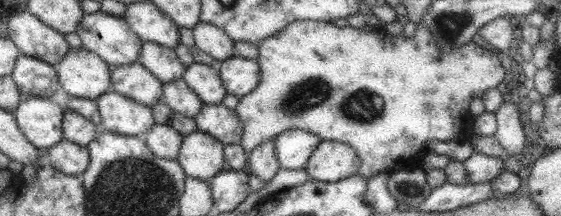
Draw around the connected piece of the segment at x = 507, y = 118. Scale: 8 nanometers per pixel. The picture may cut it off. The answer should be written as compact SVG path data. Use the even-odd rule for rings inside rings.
M503 101L498 109L493 111L497 121L497 128L493 136L503 147L504 155L520 154L524 141L526 141L522 123L518 120L521 112L522 106L517 106L510 101Z

